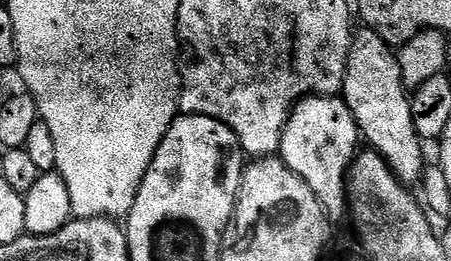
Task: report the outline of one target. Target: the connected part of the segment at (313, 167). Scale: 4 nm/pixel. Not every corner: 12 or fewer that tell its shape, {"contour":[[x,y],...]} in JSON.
{"contour":[[341,96],[301,98],[277,157],[331,219],[348,210],[358,122]]}

